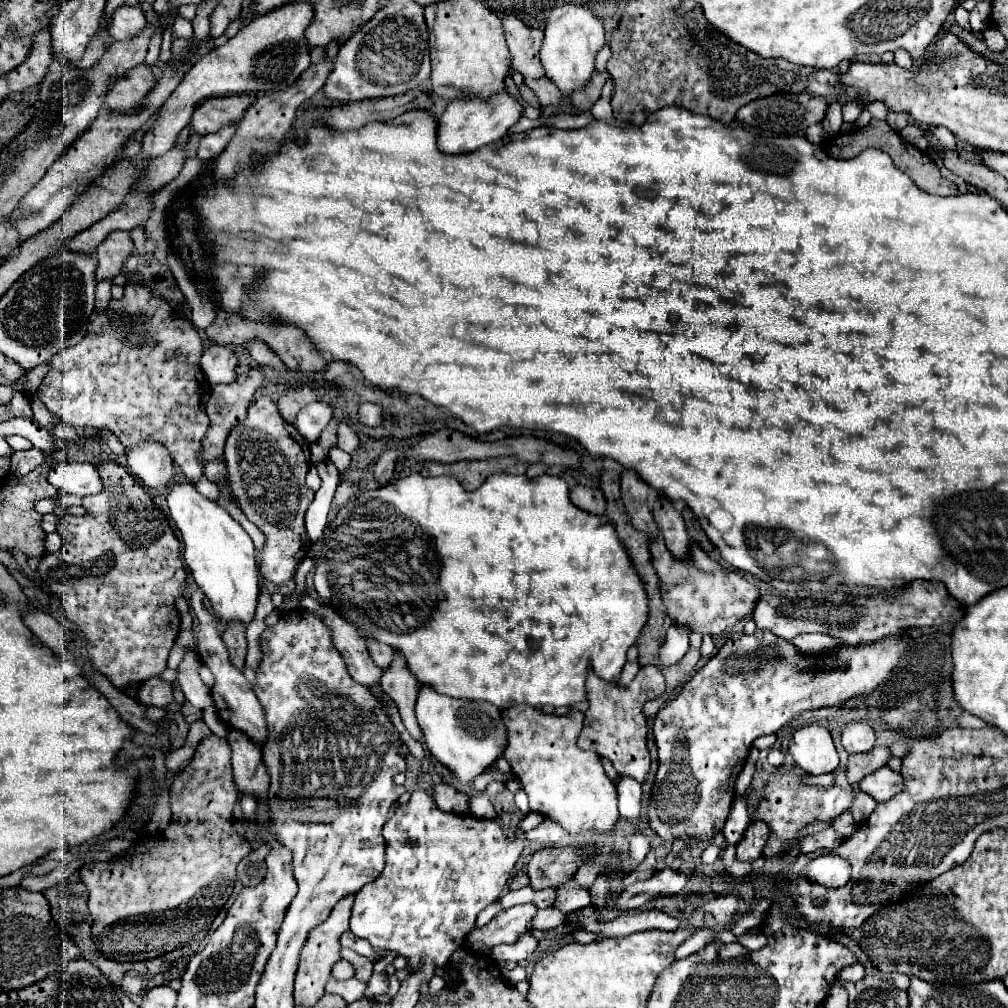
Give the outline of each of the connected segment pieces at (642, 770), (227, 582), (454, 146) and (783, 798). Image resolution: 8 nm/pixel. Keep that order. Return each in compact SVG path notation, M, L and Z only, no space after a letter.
M648 665L638 671L630 687L618 687L616 683L606 683L590 673L586 689L590 707L584 713L584 729L578 737L580 749L596 751L598 755L610 759L620 775L632 775L636 781L642 783L650 767L650 755L646 749L648 723L642 715L642 705L664 693L664 675L656 667Z
M172 483L168 487L166 501L170 515L182 533L186 565L190 567L198 587L212 601L212 613L224 623L250 623L258 603L258 571L254 559L254 543L248 533L238 521L230 517L224 507L198 493L192 483Z
M510 95L492 97L492 101L476 101L472 97L462 101L452 101L446 105L444 113L438 117L438 149L446 155L472 153L484 145L500 141L508 129L522 117L522 105Z
M778 767L776 773L772 773L764 799L758 803L756 809L752 809L752 815L762 819L770 827L770 839L764 847L764 857L772 857L780 851L786 851L796 841L796 831L808 823L828 823L840 813L848 811L856 799L856 791L840 789L840 787L804 787L800 785L804 771L800 767Z

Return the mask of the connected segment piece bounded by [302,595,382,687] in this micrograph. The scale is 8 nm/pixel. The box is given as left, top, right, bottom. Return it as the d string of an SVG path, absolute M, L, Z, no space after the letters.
M310 595L302 599L302 609L316 613L316 617L324 617L324 625L332 629L332 643L336 645L336 649L340 649L348 673L354 681L362 683L364 687L372 687L374 683L380 683L382 669L374 665L374 661L368 655L364 637L346 617L342 617L332 607L320 603L320 599Z

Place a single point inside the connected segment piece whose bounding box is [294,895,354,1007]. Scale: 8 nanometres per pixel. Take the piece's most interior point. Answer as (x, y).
(321, 952)

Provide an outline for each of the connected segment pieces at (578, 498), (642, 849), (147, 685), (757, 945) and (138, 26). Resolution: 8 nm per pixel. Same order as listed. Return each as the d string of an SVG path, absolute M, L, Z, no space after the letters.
M576 485L574 489L570 489L570 499L580 509L588 509L590 513L600 513L600 515L606 513L606 499L604 499L604 493L600 489Z
M634 833L634 835L630 837L630 857L632 857L632 859L642 861L642 859L646 857L648 849L650 849L650 839L648 839L646 835Z
M152 677L140 685L138 699L142 705L166 707L172 701L172 683L164 681L162 677Z
M754 933L754 935L742 935L740 937L740 945L744 945L746 949L750 949L750 951L758 951L758 949L762 949L764 945L766 945L766 935L762 935L762 933Z
M120 7L116 9L114 17L112 17L112 23L108 27L108 35L114 37L116 41L122 41L122 39L132 39L136 37L138 33L142 33L142 29L146 27L146 17L142 13L140 7Z

